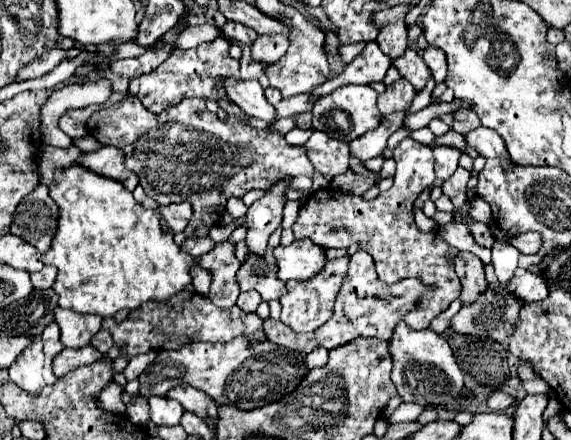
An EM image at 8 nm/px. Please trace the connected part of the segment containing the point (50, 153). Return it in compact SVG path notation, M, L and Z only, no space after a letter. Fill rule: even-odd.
M72 143L68 149L60 149L60 147L50 147L44 145L40 149L40 157L38 157L38 169L40 169L40 183L50 185L56 169L64 169L68 165L72 165L80 155L80 149Z

